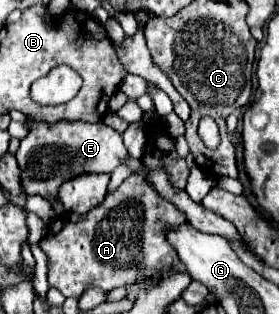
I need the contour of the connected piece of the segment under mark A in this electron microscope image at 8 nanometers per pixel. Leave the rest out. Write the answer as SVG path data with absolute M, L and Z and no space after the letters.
M138 174L128 176L88 214L62 212L48 226L40 248L48 256L48 282L66 298L80 298L86 288L112 290L166 270L176 258L166 242L166 226L186 222L184 214L164 200Z

